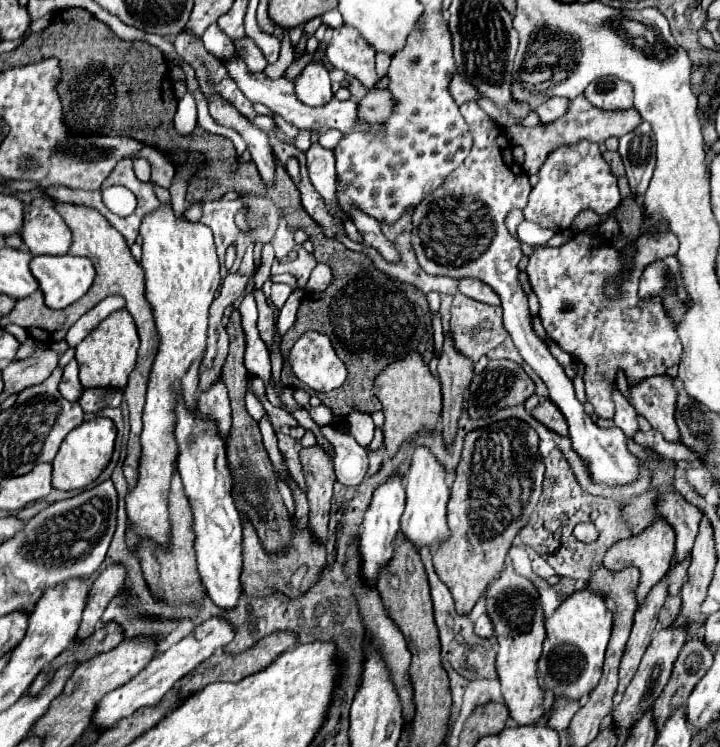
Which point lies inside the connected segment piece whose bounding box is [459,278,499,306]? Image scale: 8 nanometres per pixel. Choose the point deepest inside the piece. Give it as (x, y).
(475, 289)

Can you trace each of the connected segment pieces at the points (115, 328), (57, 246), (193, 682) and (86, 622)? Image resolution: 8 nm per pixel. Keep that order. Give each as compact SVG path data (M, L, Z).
M121 308L121 312L107 316L107 320L103 320L99 328L91 332L91 336L87 336L75 346L75 360L79 362L81 384L85 388L105 388L105 386L125 388L127 376L135 368L137 348L139 336L135 332L135 322L131 320L131 314L125 308Z
M33 198L29 206L25 206L25 224L21 232L23 242L29 246L31 254L67 254L71 246L71 230L65 220L57 214L47 198Z
M275 632L275 636L265 636L263 640L259 640L259 644L255 644L255 648L249 648L247 652L239 654L239 656L227 656L227 652L223 650L217 650L209 660L205 660L203 664L199 664L187 678L181 680L181 696L189 696L193 692L199 692L203 690L207 684L213 684L215 680L221 680L221 682L239 682L243 680L245 676L249 674L255 674L259 670L263 670L265 666L269 666L281 652L293 648L297 644L295 640L295 632Z
M117 562L109 564L97 576L97 580L93 582L93 586L89 590L87 606L85 606L83 620L81 620L81 626L79 626L79 632L77 632L79 638L87 638L89 634L95 632L95 626L101 620L101 614L107 608L109 600L125 586L125 576L127 576L127 570Z

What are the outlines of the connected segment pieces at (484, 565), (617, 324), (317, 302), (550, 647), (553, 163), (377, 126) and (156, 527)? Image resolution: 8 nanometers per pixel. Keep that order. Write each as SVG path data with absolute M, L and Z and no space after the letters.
M507 418L467 432L447 506L451 536L433 554L435 570L449 586L457 612L471 612L491 578L503 570L507 550L541 498L543 474L539 434L527 422Z
M599 232L575 234L567 244L559 248L533 246L527 274L531 288L541 304L539 318L547 336L559 342L565 352L579 358L587 366L583 376L587 402L593 404L599 418L613 418L611 384L615 384L615 374L619 368L625 370L629 382L637 382L647 376L665 374L667 368L679 364L683 348L663 306L657 298L641 300L637 294L637 284L643 268L653 260L675 254L677 248L677 236L671 232L661 236L639 236L637 252L633 256L635 270L631 272L629 280L623 280L621 292L615 298L607 298L603 292L603 282L609 276L619 276L621 258L615 248L607 246L605 238Z
M275 160L275 184L271 188L275 190L277 200L283 202L281 204L277 204L277 200L273 202L283 212L289 230L294 232L305 228L305 232L309 232L309 238L315 246L315 260L327 264L333 270L333 280L325 292L317 296L303 296L297 314L297 324L289 328L289 332L285 332L281 340L283 358L287 358L289 348L307 330L315 330L329 336L333 348L347 366L349 374L343 388L321 394L321 402L327 404L339 420L343 420L351 408L371 414L375 410L381 410L381 404L375 402L371 394L373 380L387 364L391 364L397 358L403 358L411 350L419 350L427 362L431 360L433 354L431 319L409 300L409 296L399 286L395 286L381 270L373 266L373 260L367 254L345 248L337 238L327 238L323 234L323 228L305 212L300 193L295 184L291 184L293 180L287 178L289 178L287 170L283 168L283 164L279 164L279 160Z
M589 588L577 590L561 602L551 618L547 618L545 628L547 638L537 664L541 684L545 690L551 690L555 698L581 700L599 684L603 674L605 650L611 636L611 610L601 594Z
M579 140L579 144L567 144L567 148L553 148L551 156L547 156L537 176L539 182L529 194L529 202L523 208L523 216L529 222L551 228L553 232L569 230L575 216L585 208L597 214L607 214L621 202L617 176L603 160L599 146L587 140Z
M210 25L210 29L206 30L205 37L202 37L202 42L205 49L211 52L217 60L223 62L223 66L227 68L229 76L237 82L239 90L251 100L251 102L261 102L265 104L271 112L279 114L285 122L297 126L299 130L329 130L329 128L335 128L335 130L341 130L343 134L351 134L351 132L383 132L383 122L363 122L359 118L359 104L355 100L345 100L345 102L339 102L337 98L333 98L329 104L325 106L319 106L319 108L311 108L311 106L305 106L301 104L301 100L295 96L295 82L289 80L289 78L279 78L279 80L269 80L263 72L261 74L255 74L255 72L249 72L243 58L237 54L237 48L235 44L231 44L231 40L227 40L227 36L221 32L218 25Z
M161 204L155 212L149 212L149 216L143 218L141 236L141 266L147 276L147 300L153 306L161 346L151 368L147 404L143 410L139 484L127 494L125 500L129 516L127 544L131 548L137 546L139 536L149 536L159 544L167 544L167 492L173 464L179 454L173 432L177 394L181 392L187 406L197 404L199 364L203 360L207 338L207 314L221 284L213 232L203 222L189 222L185 216L173 214L171 204Z

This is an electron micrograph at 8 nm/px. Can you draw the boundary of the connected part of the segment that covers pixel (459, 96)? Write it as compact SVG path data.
M457 74L453 76L453 80L451 80L451 84L449 84L449 92L451 92L453 100L455 100L459 106L461 106L463 102L475 100L475 98L479 96L479 92L477 92L471 84L467 84L463 78L459 78Z

